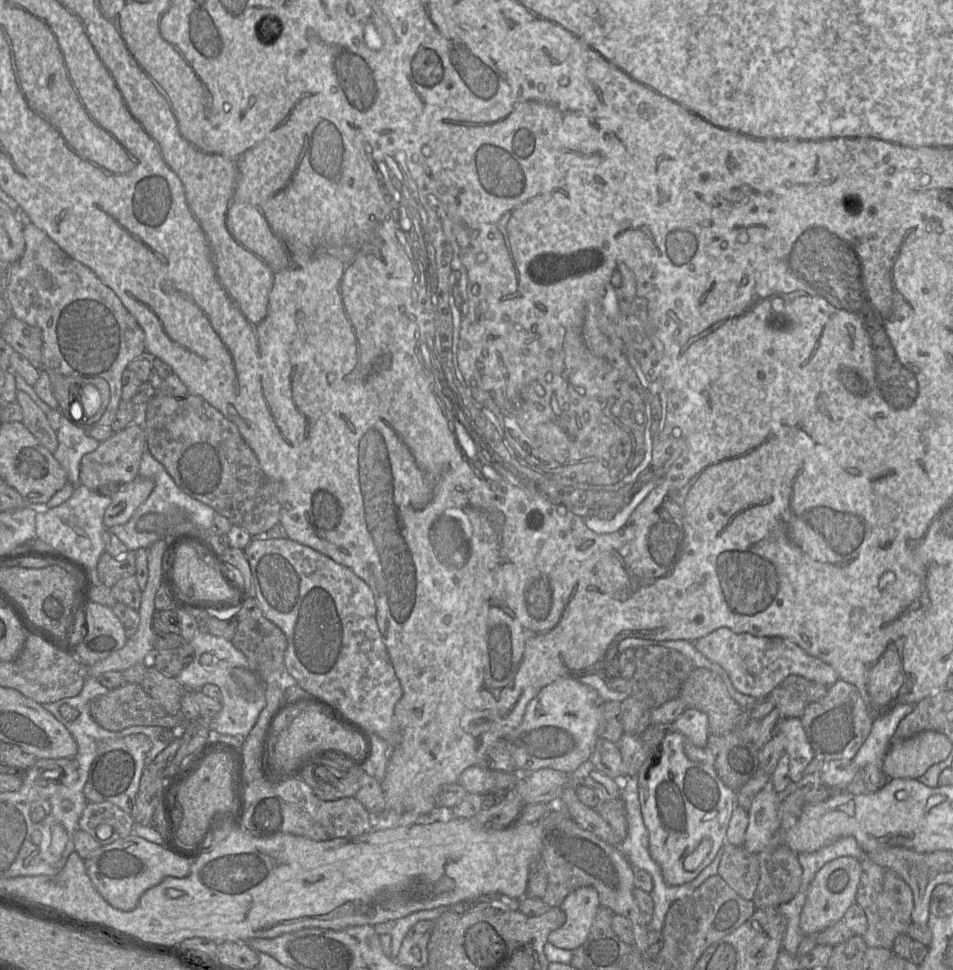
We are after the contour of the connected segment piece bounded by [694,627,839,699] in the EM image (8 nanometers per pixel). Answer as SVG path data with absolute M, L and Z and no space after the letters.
M722 627L698 639L694 644L705 657L725 669L737 691L755 699L770 694L790 675L803 676L828 687L839 679L838 673L831 665L811 656L796 643L781 637L758 637L749 633L734 633Z

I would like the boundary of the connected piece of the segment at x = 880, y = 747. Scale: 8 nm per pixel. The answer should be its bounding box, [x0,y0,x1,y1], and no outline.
[853,703,914,770]

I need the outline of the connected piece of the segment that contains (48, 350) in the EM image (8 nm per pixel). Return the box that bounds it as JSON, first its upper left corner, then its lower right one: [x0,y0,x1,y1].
[5,223,146,434]

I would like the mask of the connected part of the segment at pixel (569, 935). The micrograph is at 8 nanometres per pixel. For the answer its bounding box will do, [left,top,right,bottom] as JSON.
[547,886,599,950]

